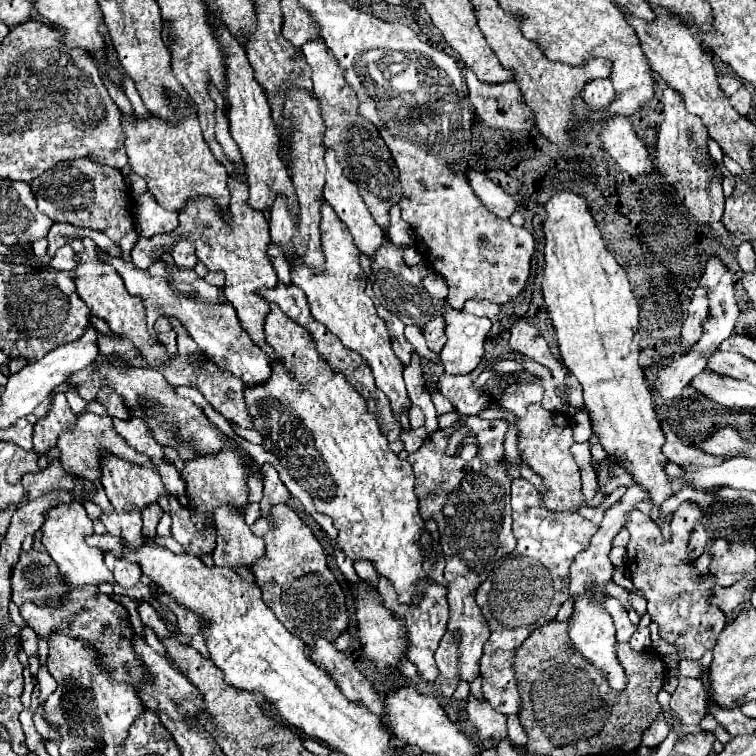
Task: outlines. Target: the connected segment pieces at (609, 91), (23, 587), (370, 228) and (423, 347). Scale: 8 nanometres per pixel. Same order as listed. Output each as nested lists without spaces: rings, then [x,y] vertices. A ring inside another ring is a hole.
[[[609,78],[605,80],[591,80],[583,90],[583,102],[589,106],[591,112],[607,108],[615,98],[615,90]]]
[[[33,548],[29,552],[21,550],[19,562],[11,570],[11,600],[17,606],[33,602],[55,608],[65,594],[69,594],[67,580],[51,556]]]
[[[331,150],[325,152],[325,164],[327,164],[327,186],[325,186],[325,202],[333,208],[333,212],[341,218],[341,222],[349,228],[349,232],[353,234],[355,238],[355,244],[357,248],[367,256],[367,258],[373,258],[375,252],[383,246],[385,238],[387,238],[387,232],[373,220],[369,208],[365,206],[361,194],[359,194],[359,188],[357,184],[353,184],[351,180],[347,180],[343,176],[343,168],[341,164],[337,162],[335,154]]]
[[[406,325],[404,330],[405,337],[413,345],[420,356],[425,356],[437,364],[441,364],[439,354],[432,352],[426,343],[421,329],[417,325]]]

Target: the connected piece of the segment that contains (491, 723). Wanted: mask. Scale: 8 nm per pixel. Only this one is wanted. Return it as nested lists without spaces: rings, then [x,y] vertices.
[[[469,696],[467,704],[469,720],[477,726],[483,748],[495,748],[501,740],[507,738],[507,718],[503,714],[497,714],[491,704],[479,702],[477,698]]]

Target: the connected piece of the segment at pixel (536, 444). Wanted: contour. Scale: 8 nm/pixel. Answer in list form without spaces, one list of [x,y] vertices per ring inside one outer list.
[[[529,404],[527,406],[527,416],[521,422],[519,430],[519,450],[523,462],[543,480],[545,490],[541,492],[541,504],[543,508],[551,512],[563,512],[563,510],[577,510],[581,506],[589,506],[581,492],[579,484],[579,468],[577,462],[571,454],[571,444],[573,444],[573,434],[567,416],[561,412],[549,412],[541,404]]]

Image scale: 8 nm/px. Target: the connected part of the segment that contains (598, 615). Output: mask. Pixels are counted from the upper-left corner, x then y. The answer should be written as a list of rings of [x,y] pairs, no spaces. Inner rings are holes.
[[[635,486],[627,488],[627,492],[623,494],[623,498],[607,510],[607,514],[605,514],[605,518],[603,518],[597,534],[591,540],[591,546],[583,554],[579,554],[573,560],[571,568],[569,568],[569,576],[571,576],[571,582],[569,582],[569,600],[575,598],[573,600],[573,614],[569,618],[569,630],[567,630],[571,648],[575,652],[579,652],[587,662],[591,662],[597,670],[601,670],[607,676],[609,686],[613,690],[617,690],[617,692],[625,690],[627,676],[625,676],[625,670],[619,664],[617,652],[615,652],[617,640],[615,640],[613,618],[603,608],[601,602],[605,598],[605,586],[613,578],[613,564],[609,560],[611,540],[615,538],[615,534],[621,530],[623,522],[627,520],[627,512],[631,512],[635,508],[635,504],[641,502],[641,500],[647,500],[647,496],[643,496],[643,488],[635,488]]]

